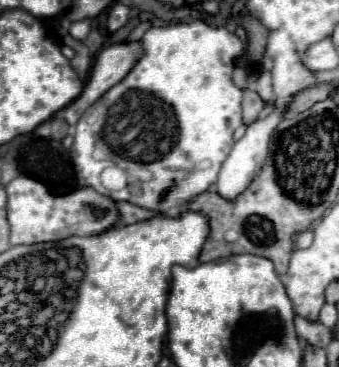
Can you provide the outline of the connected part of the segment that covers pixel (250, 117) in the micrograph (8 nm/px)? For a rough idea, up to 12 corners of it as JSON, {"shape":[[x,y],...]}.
{"shape":[[243,92],[243,122],[257,120],[263,100],[255,92]]}

